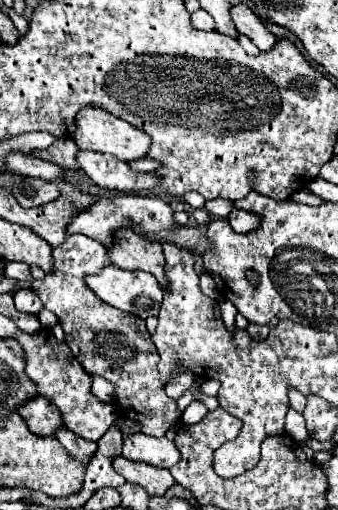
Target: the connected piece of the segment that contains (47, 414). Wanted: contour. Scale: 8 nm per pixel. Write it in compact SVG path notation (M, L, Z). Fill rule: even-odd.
M34 397L32 401L24 403L18 409L18 413L22 415L22 419L26 419L30 431L34 431L40 437L50 437L60 427L64 427L60 411L44 397Z

